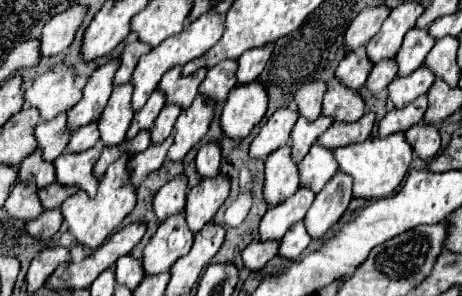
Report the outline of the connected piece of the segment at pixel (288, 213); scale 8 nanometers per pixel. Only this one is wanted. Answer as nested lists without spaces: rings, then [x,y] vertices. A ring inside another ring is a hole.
[[[298,188],[294,196],[268,208],[260,222],[260,240],[280,240],[294,222],[306,216],[310,204],[314,202],[314,196],[316,194],[312,190]]]

